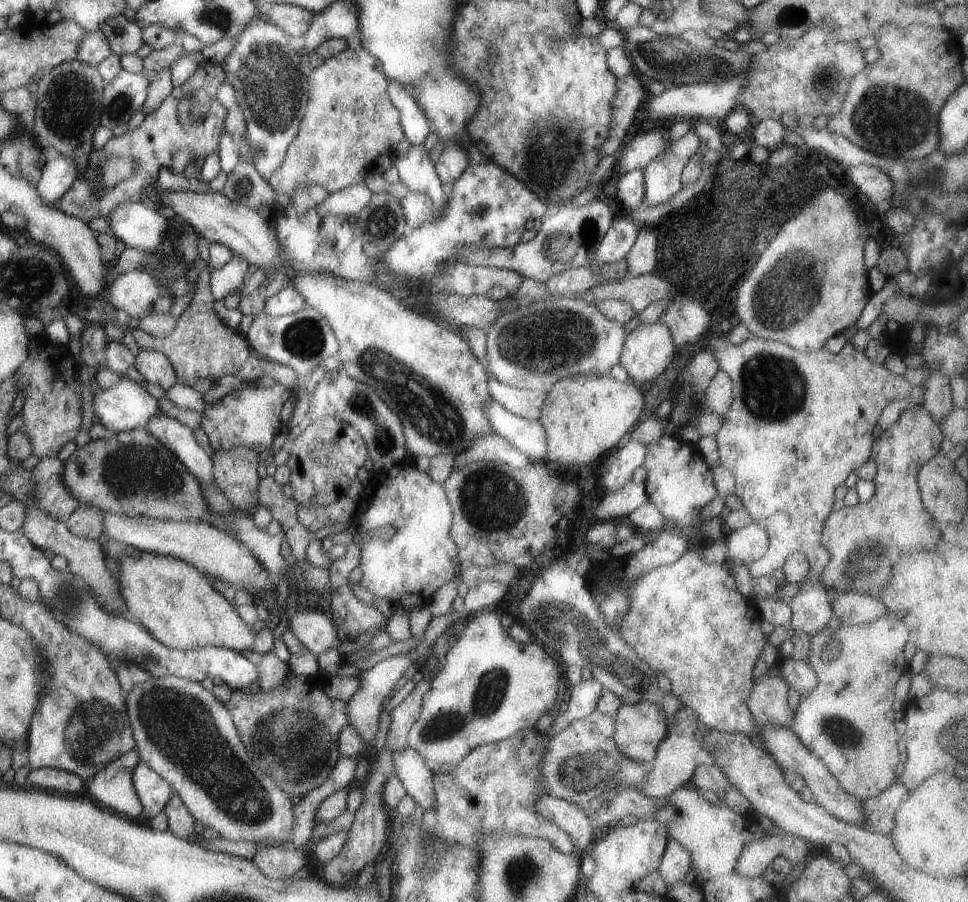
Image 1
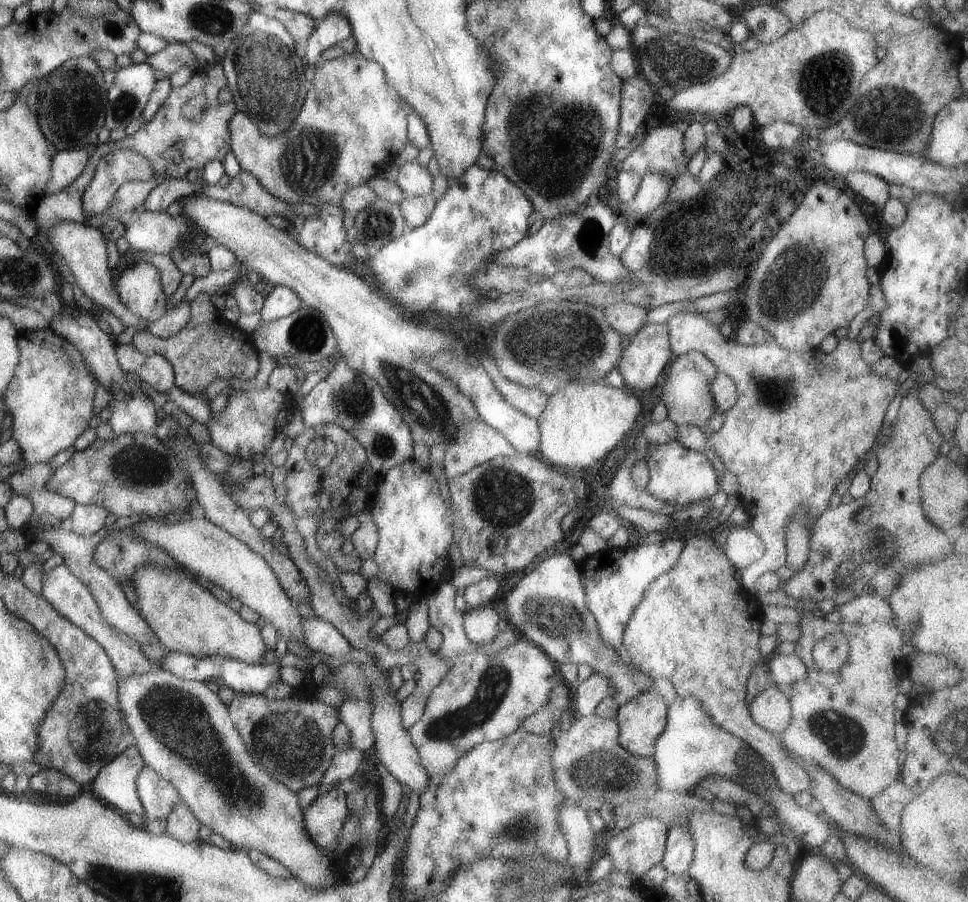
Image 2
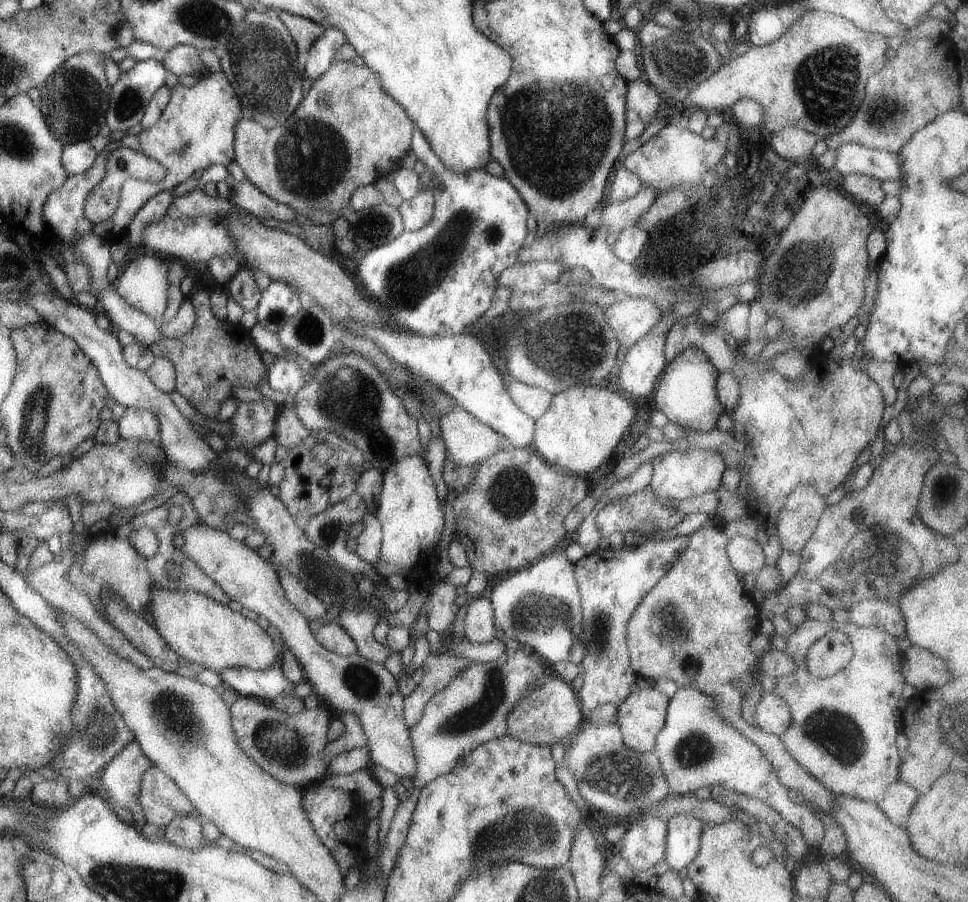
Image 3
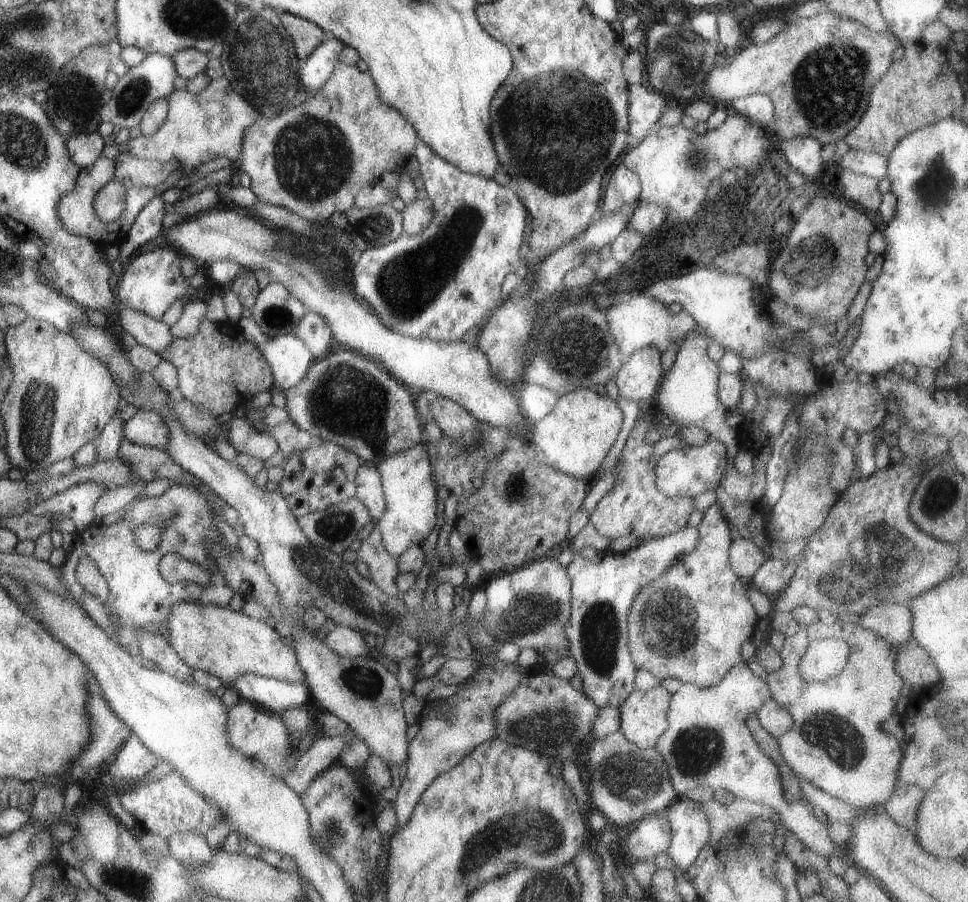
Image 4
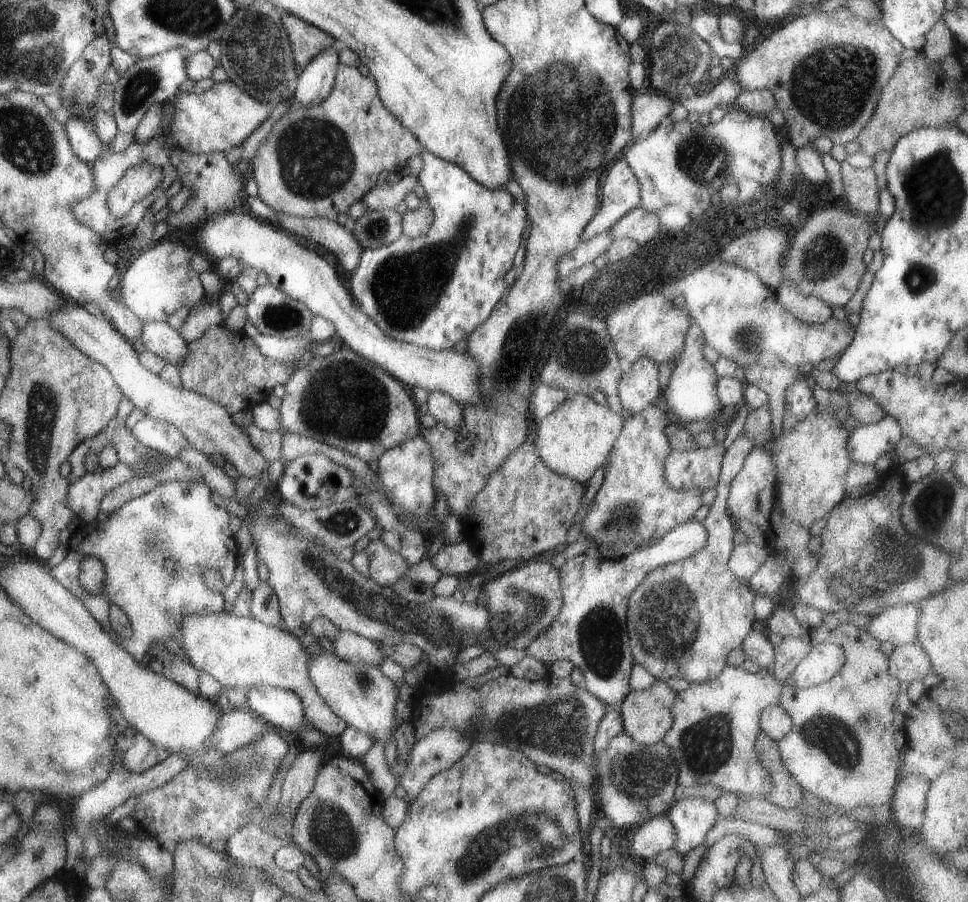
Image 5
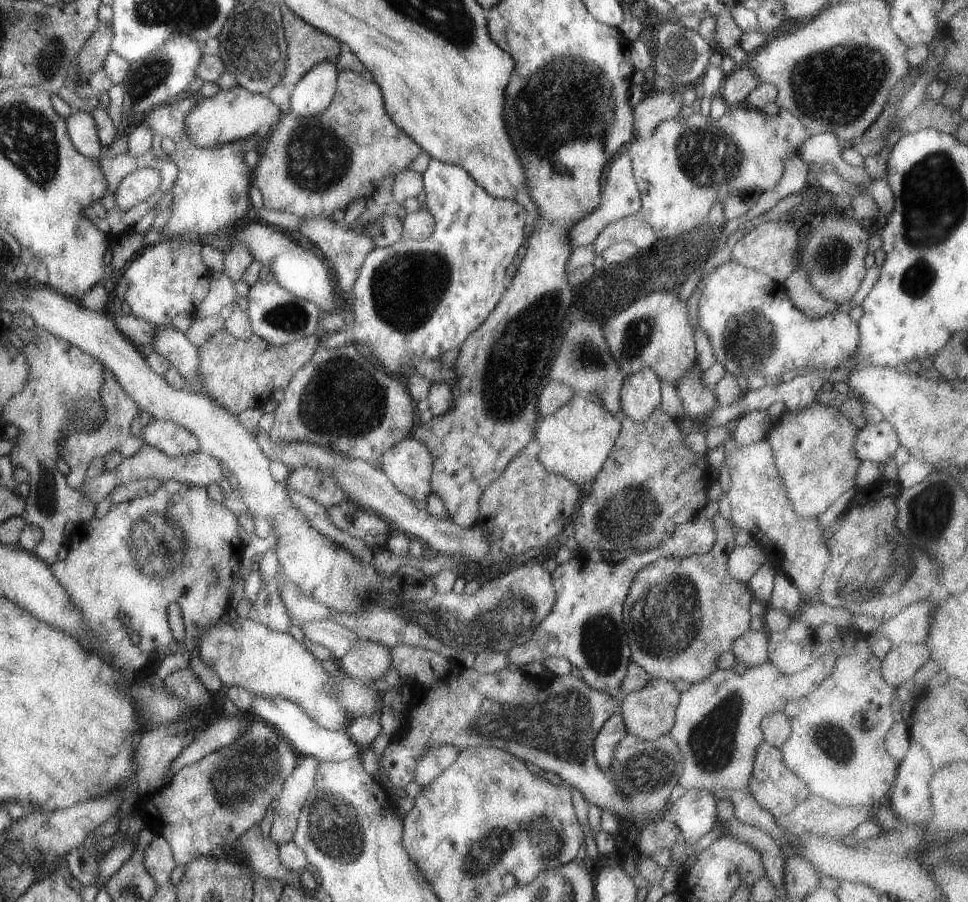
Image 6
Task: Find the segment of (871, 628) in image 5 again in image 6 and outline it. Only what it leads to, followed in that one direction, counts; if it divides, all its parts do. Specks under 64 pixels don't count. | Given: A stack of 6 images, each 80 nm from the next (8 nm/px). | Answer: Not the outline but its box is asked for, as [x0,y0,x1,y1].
[875,600,933,645]

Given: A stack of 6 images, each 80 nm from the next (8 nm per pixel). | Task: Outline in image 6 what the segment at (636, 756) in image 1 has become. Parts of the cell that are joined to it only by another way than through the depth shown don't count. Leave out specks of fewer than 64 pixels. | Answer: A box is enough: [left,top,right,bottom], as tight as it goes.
[619,678,680,740]

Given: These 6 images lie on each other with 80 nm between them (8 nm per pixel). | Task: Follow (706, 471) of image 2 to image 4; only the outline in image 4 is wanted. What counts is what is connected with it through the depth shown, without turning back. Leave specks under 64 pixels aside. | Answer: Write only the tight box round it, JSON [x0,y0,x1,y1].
[653,441,731,498]

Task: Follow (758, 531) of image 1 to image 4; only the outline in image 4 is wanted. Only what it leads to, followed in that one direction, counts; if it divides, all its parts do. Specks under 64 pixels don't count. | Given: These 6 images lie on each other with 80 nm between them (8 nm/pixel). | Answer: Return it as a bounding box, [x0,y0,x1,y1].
[727,536,767,581]

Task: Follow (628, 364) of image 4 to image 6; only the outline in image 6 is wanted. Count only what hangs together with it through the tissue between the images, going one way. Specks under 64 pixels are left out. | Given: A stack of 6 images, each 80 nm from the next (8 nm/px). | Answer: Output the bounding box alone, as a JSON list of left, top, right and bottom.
[619,368,660,420]

